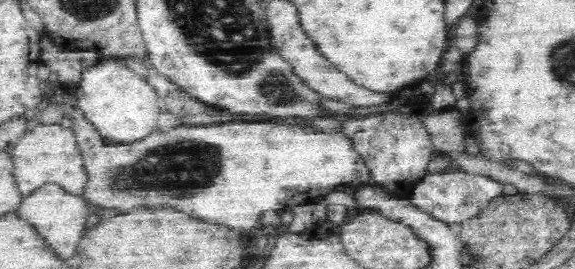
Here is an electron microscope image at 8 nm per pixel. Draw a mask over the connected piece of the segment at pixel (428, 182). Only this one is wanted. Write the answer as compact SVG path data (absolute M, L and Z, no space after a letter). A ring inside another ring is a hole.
M447 169L439 173L428 172L414 184L408 199L416 209L429 214L435 220L446 224L462 224L476 217L482 210L488 208L490 200L502 194L503 185L483 174Z

